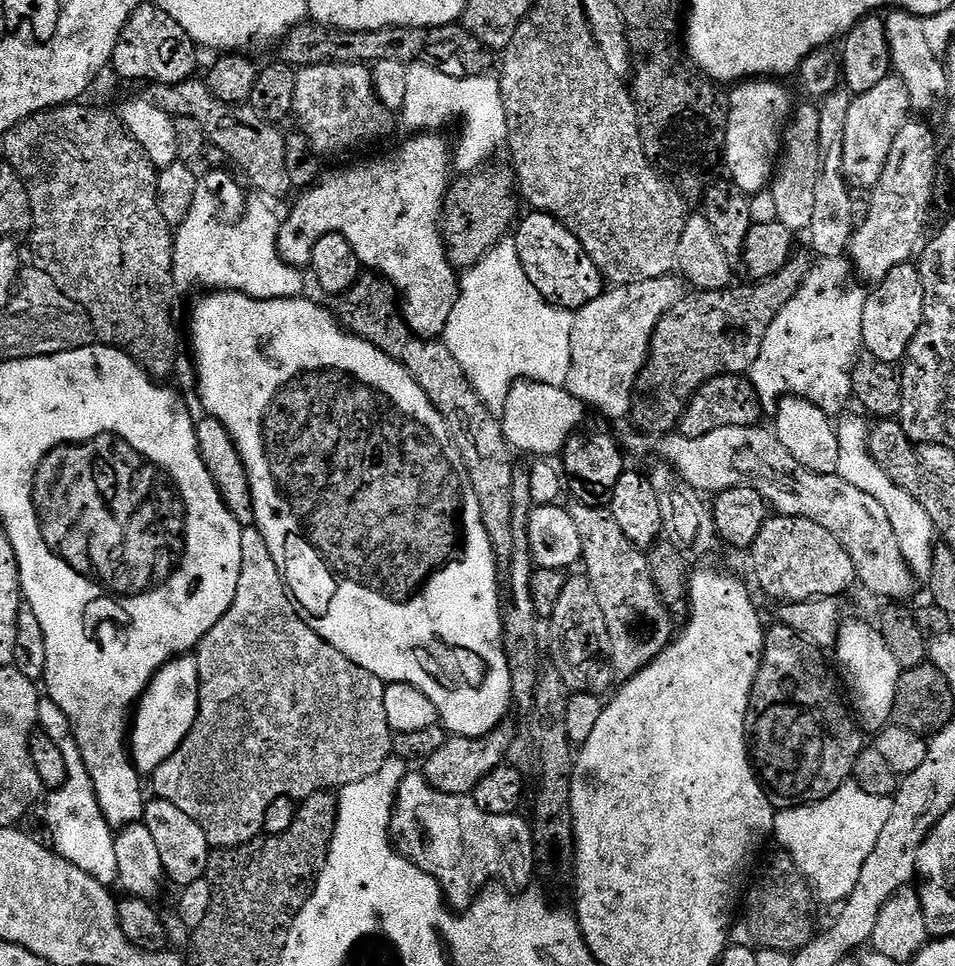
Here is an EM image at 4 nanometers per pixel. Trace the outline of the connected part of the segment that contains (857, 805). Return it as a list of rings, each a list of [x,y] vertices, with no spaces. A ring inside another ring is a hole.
[[[854,782],[843,784],[833,796],[803,808],[786,808],[777,811],[774,840],[792,857],[801,875],[811,884],[815,899],[839,905],[858,886],[866,858],[878,846],[878,834],[890,818],[892,800],[886,796],[866,794]]]

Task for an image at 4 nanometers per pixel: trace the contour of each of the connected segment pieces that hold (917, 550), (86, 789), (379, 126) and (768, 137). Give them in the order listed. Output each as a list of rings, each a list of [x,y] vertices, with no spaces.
[[[841,415],[836,424],[836,437],[838,438],[836,474],[852,486],[870,494],[886,510],[894,536],[901,547],[902,557],[905,558],[909,569],[916,578],[927,578],[932,575],[932,551],[936,549],[938,543],[936,525],[933,524],[930,514],[922,510],[919,502],[909,492],[902,490],[902,486],[895,484],[890,474],[886,474],[886,470],[882,470],[882,466],[878,466],[878,462],[870,454],[868,449],[869,421],[863,415],[860,415],[861,417],[848,415]]]
[[[41,699],[39,727],[42,732],[44,728],[45,734],[52,739],[52,744],[60,751],[60,760],[64,763],[64,781],[60,788],[47,793],[46,803],[43,805],[44,820],[52,831],[51,845],[65,860],[78,866],[78,870],[90,874],[90,878],[105,886],[115,885],[118,881],[118,858],[114,851],[114,829],[106,822],[104,811],[100,809],[94,782],[90,782],[90,774],[86,770],[86,762],[82,762],[82,750],[78,750],[70,722],[53,700]]]
[[[315,64],[296,73],[294,120],[321,157],[340,156],[364,148],[392,132],[393,109],[381,102],[372,81],[372,68],[362,64]]]
[[[749,78],[737,83],[726,100],[728,125],[722,164],[725,169],[728,167],[732,183],[749,194],[765,191],[771,185],[782,155],[784,133],[792,119],[794,103],[780,84],[783,83],[772,78]]]

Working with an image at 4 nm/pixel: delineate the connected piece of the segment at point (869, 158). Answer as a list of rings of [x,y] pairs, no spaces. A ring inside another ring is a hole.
[[[890,74],[874,90],[852,96],[852,105],[847,115],[845,138],[845,178],[853,189],[871,190],[886,170],[886,158],[890,158],[890,146],[910,119],[908,90],[903,78]]]

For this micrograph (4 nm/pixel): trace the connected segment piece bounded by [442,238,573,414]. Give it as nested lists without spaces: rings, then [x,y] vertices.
[[[515,239],[501,240],[459,282],[460,294],[442,340],[490,411],[503,413],[510,390],[520,380],[559,388],[567,385],[573,313],[551,304],[526,278]]]

